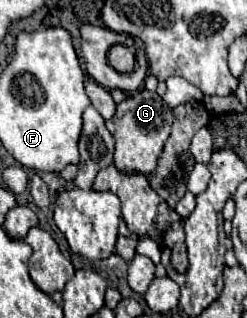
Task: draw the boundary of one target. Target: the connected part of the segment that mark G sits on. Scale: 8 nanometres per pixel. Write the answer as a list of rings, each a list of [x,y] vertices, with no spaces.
[[[138,90],[128,96],[124,102],[118,104],[114,118],[106,122],[108,130],[116,138],[116,152],[114,152],[114,166],[124,174],[144,174],[148,176],[156,168],[156,160],[164,148],[164,142],[170,136],[172,126],[172,108],[150,90]]]

